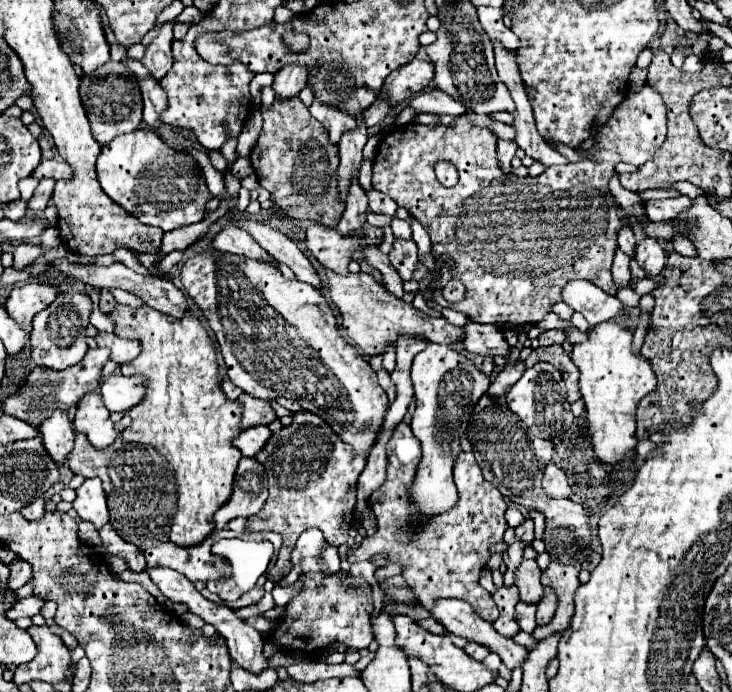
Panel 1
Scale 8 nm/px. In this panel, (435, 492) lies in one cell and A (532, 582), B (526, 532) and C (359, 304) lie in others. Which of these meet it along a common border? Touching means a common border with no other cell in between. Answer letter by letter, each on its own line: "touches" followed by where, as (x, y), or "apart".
A: apart
B: apart
C: touches (439, 343)

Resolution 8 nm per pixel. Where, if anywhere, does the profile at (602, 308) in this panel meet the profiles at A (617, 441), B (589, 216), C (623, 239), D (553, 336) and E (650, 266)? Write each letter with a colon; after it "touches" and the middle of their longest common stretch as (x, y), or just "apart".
A: touches (608, 319)
B: touches (586, 280)
C: apart
D: apart
E: apart

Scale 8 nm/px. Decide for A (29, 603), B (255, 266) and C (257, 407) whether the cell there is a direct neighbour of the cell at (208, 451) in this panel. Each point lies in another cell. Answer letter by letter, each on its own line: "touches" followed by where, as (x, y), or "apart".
A: apart
B: touches (218, 351)
C: touches (241, 412)

